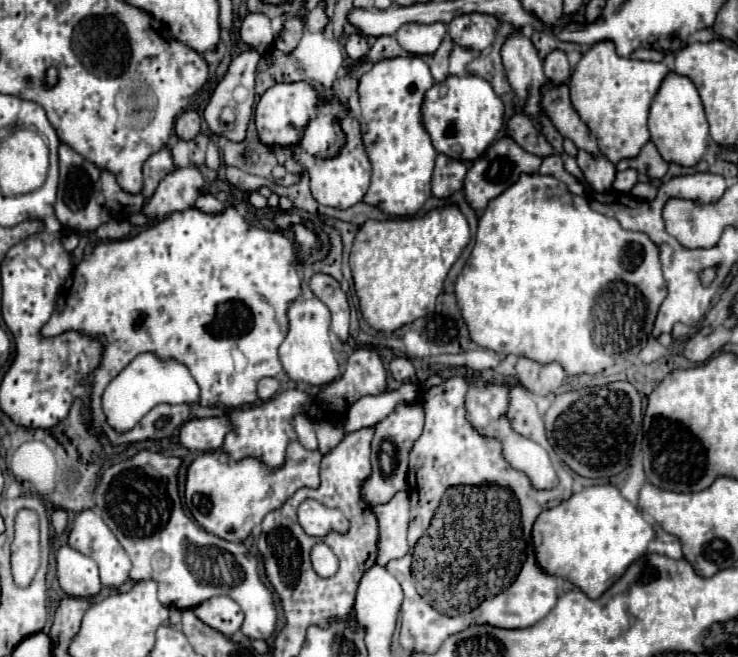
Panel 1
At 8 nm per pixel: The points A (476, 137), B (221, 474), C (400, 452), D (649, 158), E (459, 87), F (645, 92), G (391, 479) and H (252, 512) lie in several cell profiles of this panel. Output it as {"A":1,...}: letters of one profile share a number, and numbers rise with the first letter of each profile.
{"A":1,"B":2,"C":3,"D":4,"E":1,"F":5,"G":3,"H":2}

